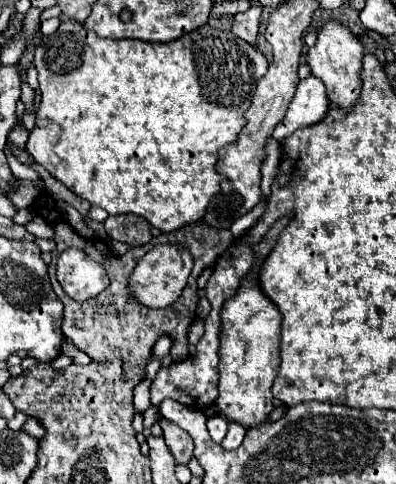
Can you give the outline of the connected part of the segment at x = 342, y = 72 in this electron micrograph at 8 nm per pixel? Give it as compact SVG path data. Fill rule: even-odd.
M330 20L318 32L318 42L308 50L306 62L316 78L320 78L326 86L326 96L330 102L340 106L342 110L350 110L352 102L360 96L360 72L362 72L362 56L364 46L358 36L350 32L344 22Z

